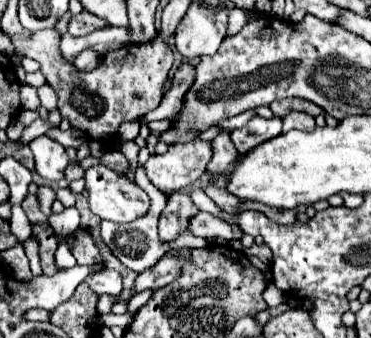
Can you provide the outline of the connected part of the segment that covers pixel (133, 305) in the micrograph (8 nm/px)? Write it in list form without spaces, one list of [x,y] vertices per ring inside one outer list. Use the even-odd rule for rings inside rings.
[[[146,290],[141,293],[136,294],[128,303],[127,303],[127,312],[135,313],[142,305],[144,305],[148,299],[152,296],[152,290]]]

